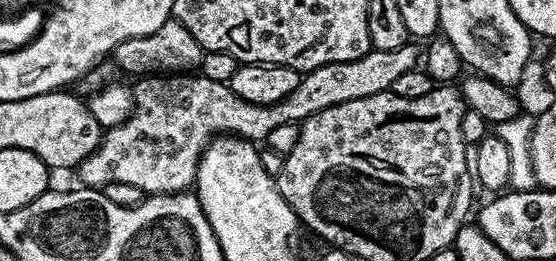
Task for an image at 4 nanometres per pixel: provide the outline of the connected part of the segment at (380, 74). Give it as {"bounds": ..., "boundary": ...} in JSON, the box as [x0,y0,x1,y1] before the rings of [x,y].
{"bounds":[75,42,419,194],"boundary":[[[410,42],[399,46],[399,50],[379,50],[373,48],[367,54],[363,54],[359,58],[355,58],[351,62],[331,62],[330,64],[324,64],[319,66],[315,70],[304,73],[299,82],[299,86],[295,86],[295,90],[291,90],[291,94],[287,94],[287,98],[283,98],[279,102],[274,104],[252,104],[247,102],[243,98],[239,98],[239,94],[235,94],[230,90],[228,84],[223,82],[211,82],[211,78],[202,76],[200,74],[150,74],[144,78],[138,79],[132,85],[133,89],[133,112],[130,114],[125,121],[119,126],[108,129],[101,137],[101,145],[98,146],[89,155],[83,163],[77,165],[75,169],[75,175],[78,176],[78,181],[84,182],[90,188],[96,188],[98,190],[104,189],[105,185],[113,183],[114,180],[119,182],[127,182],[127,186],[139,186],[142,193],[145,194],[160,194],[163,192],[184,192],[194,187],[197,179],[197,167],[201,161],[201,156],[205,153],[205,148],[209,145],[209,141],[214,139],[218,134],[232,134],[240,136],[243,140],[251,140],[254,142],[264,141],[271,134],[271,130],[275,130],[275,126],[283,126],[284,124],[297,124],[302,120],[306,120],[309,116],[315,115],[319,110],[327,110],[331,106],[339,106],[343,102],[355,102],[355,98],[371,98],[371,94],[379,94],[380,92],[388,92],[392,89],[392,86],[398,78],[403,74],[407,74],[407,70],[418,67],[419,64],[419,52],[417,56],[416,43]]]}

